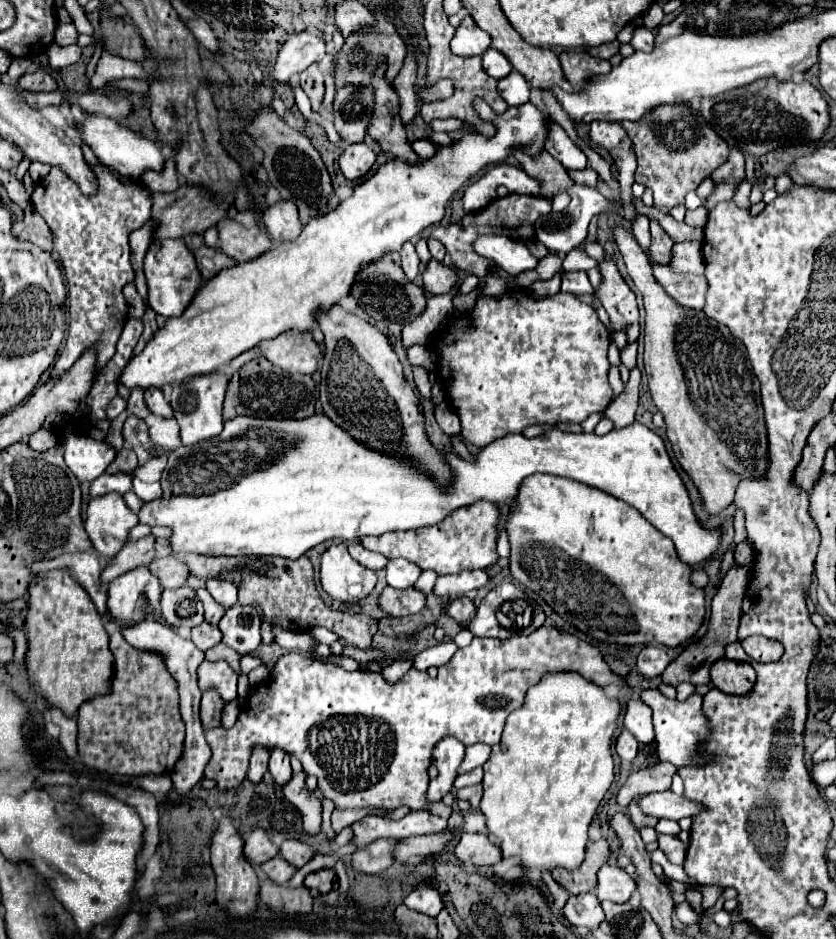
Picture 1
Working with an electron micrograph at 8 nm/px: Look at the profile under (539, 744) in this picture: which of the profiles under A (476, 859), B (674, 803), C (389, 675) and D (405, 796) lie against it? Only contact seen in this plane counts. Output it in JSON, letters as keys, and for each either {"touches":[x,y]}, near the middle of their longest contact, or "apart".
{"A":{"touches":[496,842]},"B":"apart","C":"apart","D":{"touches":[538,682]}}

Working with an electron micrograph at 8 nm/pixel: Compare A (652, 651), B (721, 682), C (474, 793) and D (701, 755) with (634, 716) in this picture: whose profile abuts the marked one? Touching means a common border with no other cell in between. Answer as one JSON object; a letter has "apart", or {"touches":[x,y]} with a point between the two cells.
{"A":"apart","B":"apart","C":"apart","D":{"touches":[651,718]}}

